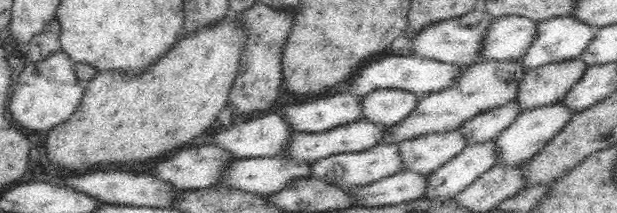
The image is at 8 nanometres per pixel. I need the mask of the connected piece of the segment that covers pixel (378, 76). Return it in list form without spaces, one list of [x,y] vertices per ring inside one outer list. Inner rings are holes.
[[[389,55],[364,65],[356,73],[356,79],[349,85],[349,92],[352,95],[365,96],[374,89],[403,89],[414,92],[422,99],[425,95],[451,88],[464,70],[462,66],[442,63],[437,59],[428,59],[420,55]]]

